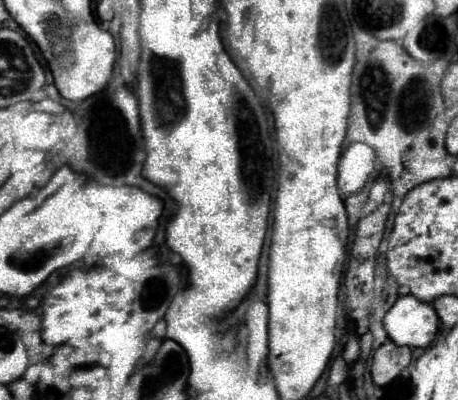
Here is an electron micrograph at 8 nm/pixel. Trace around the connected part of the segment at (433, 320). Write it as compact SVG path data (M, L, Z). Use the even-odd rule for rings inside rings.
M411 295L399 297L383 319L387 335L397 345L409 347L427 347L435 339L439 325L441 319L433 305L427 305Z

